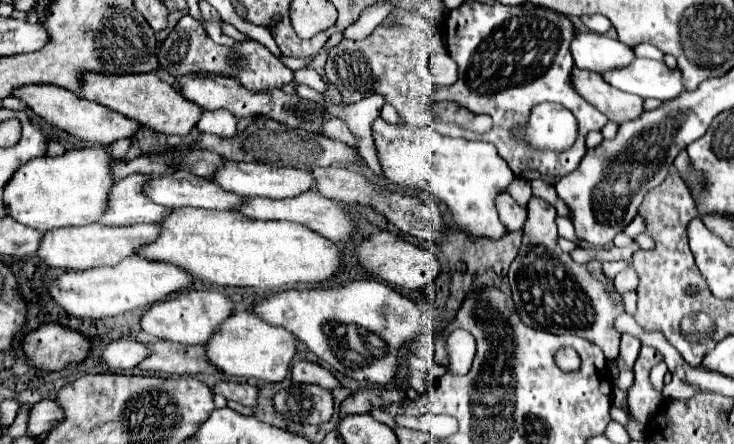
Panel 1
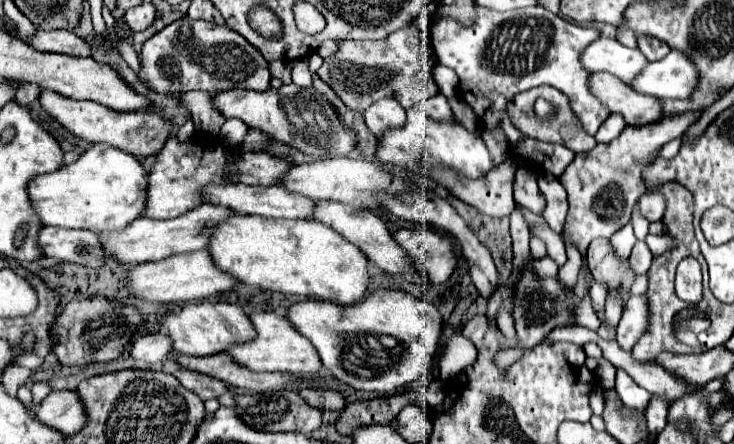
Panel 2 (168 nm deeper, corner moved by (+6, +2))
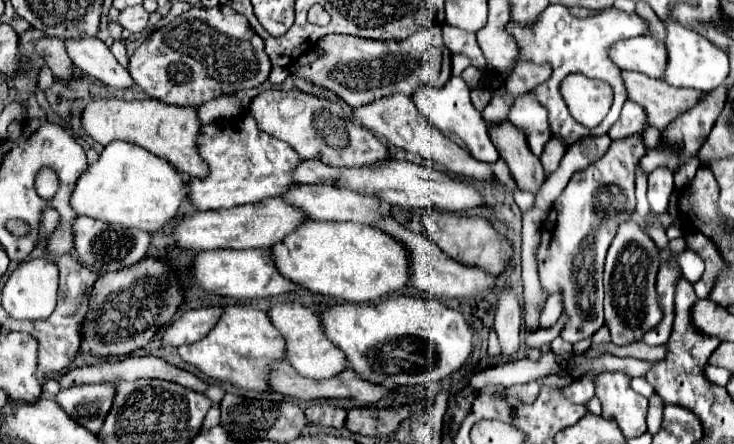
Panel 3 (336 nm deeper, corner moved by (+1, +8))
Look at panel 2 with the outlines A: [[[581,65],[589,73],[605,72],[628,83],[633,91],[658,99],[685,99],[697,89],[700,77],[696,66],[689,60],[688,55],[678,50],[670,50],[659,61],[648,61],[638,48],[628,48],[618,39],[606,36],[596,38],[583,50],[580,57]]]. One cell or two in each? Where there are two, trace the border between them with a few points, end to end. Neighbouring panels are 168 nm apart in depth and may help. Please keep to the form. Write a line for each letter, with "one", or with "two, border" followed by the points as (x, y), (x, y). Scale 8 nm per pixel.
A: two, border (648, 61), (639, 73), (628, 83)

